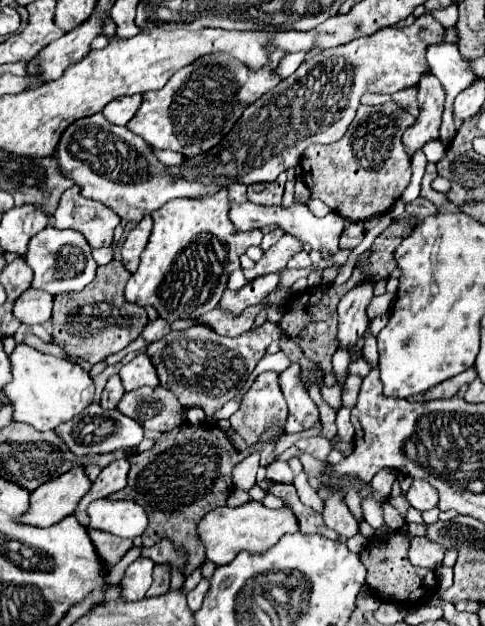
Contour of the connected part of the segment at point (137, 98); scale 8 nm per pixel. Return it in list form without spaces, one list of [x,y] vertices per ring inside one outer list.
[[[141,94],[123,96],[123,98],[109,102],[103,108],[103,116],[117,126],[125,126],[133,118],[133,114],[139,110],[139,106],[141,106]]]

